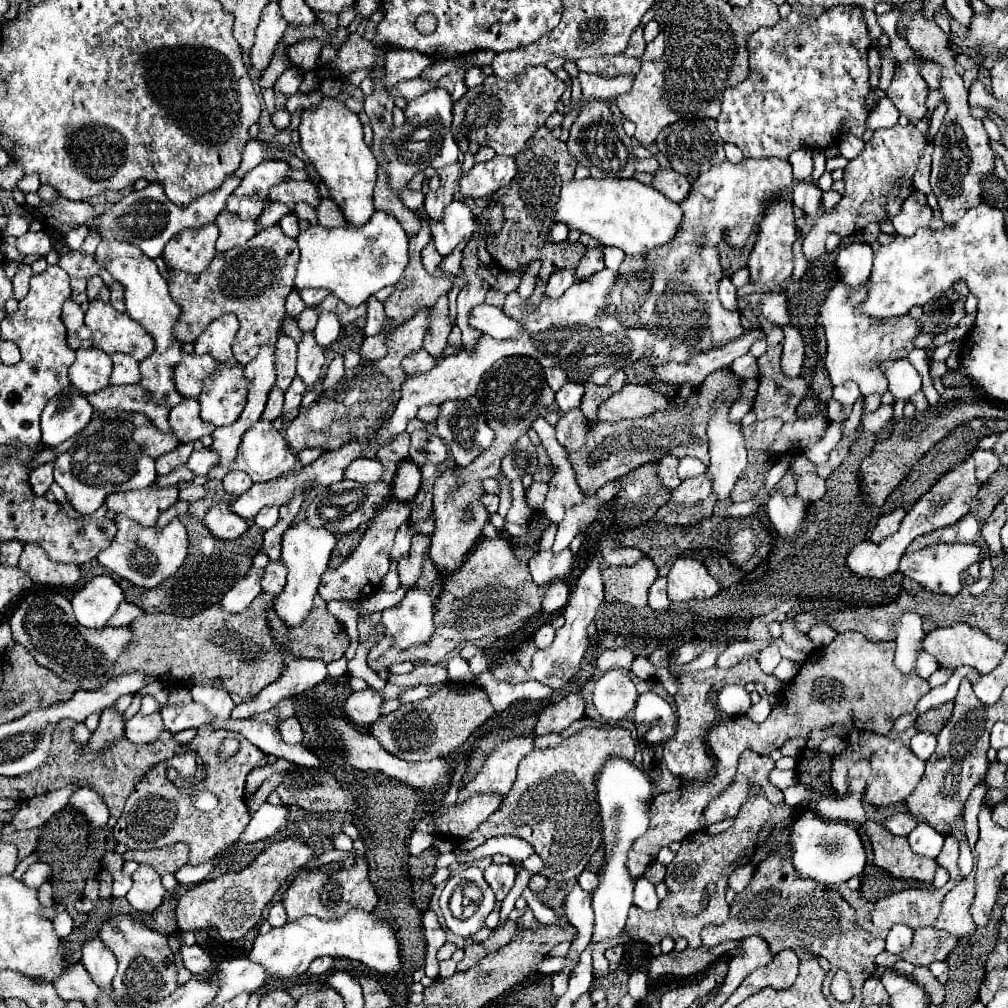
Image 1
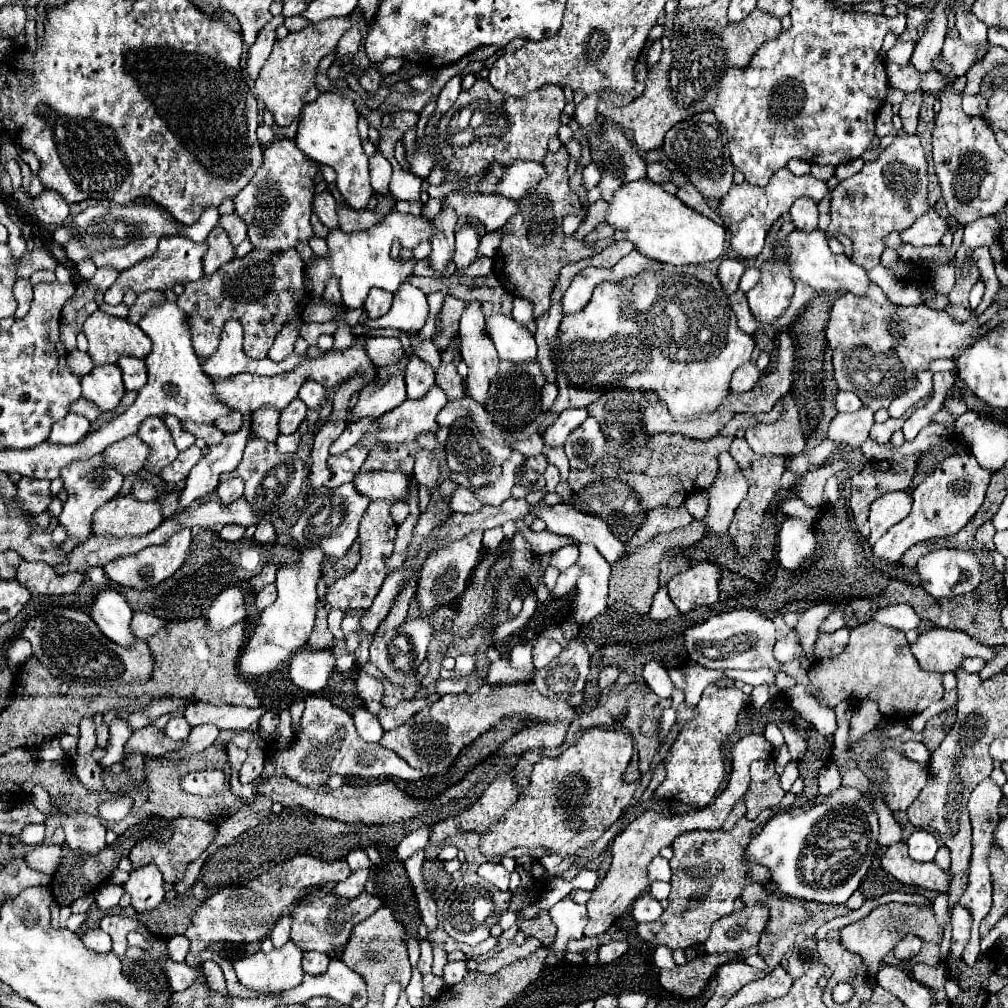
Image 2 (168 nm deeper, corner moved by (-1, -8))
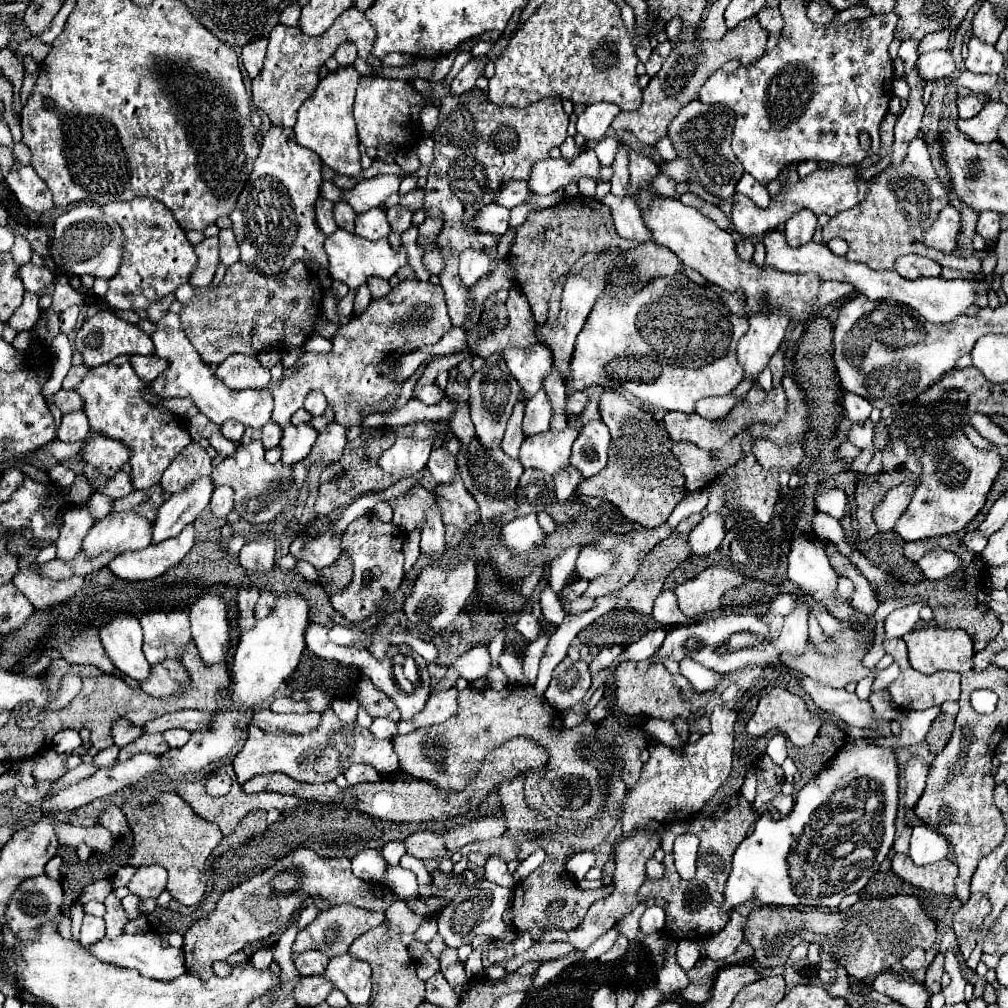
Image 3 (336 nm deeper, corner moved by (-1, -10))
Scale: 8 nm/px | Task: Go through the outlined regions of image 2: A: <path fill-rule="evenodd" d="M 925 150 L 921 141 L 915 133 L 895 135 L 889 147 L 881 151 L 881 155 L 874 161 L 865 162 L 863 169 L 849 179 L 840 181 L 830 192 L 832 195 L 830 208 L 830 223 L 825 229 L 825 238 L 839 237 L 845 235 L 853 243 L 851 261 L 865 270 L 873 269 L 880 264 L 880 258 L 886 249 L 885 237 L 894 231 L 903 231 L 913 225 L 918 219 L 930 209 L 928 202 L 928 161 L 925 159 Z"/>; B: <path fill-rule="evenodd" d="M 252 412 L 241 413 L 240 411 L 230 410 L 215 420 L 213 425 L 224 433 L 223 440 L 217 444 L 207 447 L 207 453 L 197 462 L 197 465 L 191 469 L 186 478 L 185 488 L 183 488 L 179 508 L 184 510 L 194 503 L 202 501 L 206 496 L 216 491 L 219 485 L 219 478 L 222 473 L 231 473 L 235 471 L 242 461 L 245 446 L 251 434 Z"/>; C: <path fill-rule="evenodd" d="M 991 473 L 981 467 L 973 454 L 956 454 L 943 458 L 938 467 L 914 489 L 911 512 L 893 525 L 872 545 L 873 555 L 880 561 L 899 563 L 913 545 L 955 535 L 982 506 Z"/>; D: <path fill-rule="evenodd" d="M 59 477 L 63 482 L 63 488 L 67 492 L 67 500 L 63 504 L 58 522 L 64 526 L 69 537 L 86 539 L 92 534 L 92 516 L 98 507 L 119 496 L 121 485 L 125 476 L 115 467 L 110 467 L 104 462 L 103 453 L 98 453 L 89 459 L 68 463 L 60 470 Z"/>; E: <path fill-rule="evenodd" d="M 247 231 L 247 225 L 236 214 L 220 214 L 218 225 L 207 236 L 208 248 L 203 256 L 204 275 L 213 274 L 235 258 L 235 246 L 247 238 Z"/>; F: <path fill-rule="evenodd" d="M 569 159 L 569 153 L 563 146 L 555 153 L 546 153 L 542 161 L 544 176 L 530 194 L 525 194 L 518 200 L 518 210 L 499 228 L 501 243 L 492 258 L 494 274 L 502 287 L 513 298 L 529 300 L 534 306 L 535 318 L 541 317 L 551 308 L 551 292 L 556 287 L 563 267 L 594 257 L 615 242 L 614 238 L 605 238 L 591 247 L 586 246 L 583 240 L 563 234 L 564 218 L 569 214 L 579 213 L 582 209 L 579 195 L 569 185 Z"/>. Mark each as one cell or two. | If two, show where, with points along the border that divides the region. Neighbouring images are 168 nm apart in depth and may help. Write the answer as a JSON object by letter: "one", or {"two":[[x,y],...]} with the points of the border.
{"A":"one","B":{"two":[[242,414],[240,427],[237,430],[224,434]]},"C":"one","D":"one","E":{"two":[[218,224],[226,235],[234,246]]},"F":"one"}

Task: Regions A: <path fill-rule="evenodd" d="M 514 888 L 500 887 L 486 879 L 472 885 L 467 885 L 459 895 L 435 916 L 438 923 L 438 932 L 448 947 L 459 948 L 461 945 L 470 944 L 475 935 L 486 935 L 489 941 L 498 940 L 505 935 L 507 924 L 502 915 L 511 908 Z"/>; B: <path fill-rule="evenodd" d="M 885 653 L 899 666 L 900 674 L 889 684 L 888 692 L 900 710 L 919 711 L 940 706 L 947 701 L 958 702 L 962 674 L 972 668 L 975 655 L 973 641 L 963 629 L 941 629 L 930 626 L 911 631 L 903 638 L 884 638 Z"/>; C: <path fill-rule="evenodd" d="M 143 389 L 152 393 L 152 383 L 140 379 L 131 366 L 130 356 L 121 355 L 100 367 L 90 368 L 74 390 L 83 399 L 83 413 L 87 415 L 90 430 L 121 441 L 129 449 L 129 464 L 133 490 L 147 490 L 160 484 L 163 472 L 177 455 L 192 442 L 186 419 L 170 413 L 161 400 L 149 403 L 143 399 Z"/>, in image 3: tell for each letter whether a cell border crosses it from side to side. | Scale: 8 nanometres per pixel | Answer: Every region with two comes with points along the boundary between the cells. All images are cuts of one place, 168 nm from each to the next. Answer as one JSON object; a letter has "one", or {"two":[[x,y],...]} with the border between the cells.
{"A":"one","B":{"two":[[902,638],[908,661],[917,670],[924,674],[939,670],[955,670],[961,674]]},"C":"one"}

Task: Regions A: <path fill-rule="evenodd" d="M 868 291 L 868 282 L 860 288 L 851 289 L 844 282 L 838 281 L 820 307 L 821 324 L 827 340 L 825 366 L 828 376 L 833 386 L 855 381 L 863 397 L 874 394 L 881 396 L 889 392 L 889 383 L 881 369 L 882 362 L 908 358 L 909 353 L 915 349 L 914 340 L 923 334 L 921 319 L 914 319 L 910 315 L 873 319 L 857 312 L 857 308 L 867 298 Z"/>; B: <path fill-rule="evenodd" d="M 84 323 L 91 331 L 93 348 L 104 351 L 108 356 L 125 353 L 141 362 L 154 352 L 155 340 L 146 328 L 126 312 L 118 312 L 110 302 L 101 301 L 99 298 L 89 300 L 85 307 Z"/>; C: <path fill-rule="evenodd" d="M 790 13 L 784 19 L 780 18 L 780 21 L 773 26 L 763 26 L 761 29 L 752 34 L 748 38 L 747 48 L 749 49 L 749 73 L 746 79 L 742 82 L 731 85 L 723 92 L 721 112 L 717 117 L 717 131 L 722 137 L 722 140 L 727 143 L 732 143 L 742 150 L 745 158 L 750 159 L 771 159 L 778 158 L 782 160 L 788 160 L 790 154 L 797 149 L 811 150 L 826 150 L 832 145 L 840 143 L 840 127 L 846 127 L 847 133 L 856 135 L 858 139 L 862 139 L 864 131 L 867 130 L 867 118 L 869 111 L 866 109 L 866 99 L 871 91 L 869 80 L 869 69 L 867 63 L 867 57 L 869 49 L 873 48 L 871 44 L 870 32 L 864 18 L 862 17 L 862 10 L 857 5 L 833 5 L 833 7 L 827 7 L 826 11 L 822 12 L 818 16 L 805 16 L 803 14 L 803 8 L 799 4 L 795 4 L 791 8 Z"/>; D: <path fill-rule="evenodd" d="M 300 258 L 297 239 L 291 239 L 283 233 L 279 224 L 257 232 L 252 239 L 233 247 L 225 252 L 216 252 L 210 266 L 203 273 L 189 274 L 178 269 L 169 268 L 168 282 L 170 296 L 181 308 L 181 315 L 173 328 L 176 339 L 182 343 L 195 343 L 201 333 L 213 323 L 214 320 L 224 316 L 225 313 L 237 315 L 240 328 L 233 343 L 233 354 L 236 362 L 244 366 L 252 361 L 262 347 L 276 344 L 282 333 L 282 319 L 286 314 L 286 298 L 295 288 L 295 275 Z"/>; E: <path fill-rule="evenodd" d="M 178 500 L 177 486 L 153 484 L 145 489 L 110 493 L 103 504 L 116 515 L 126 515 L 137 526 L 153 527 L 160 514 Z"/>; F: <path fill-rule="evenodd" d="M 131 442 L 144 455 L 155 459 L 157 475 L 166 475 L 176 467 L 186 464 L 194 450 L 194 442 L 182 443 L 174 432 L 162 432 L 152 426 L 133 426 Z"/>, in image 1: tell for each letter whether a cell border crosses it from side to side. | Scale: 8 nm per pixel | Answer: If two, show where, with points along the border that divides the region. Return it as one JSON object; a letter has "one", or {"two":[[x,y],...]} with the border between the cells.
{"A":"one","B":"one","C":"one","D":"one","E":"one","F":{"two":[[180,444],[161,454],[155,460]]}}

